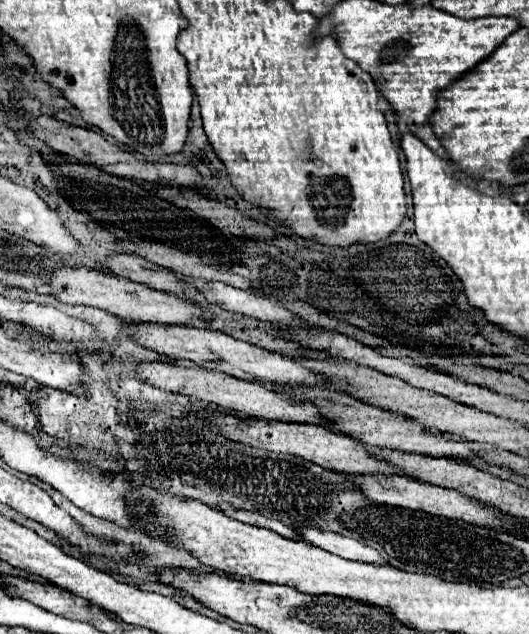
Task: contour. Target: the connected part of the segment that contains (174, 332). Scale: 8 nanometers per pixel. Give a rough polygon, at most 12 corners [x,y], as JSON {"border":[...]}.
{"border":[[204,327],[124,333],[172,361],[236,379],[316,383],[296,359]]}

